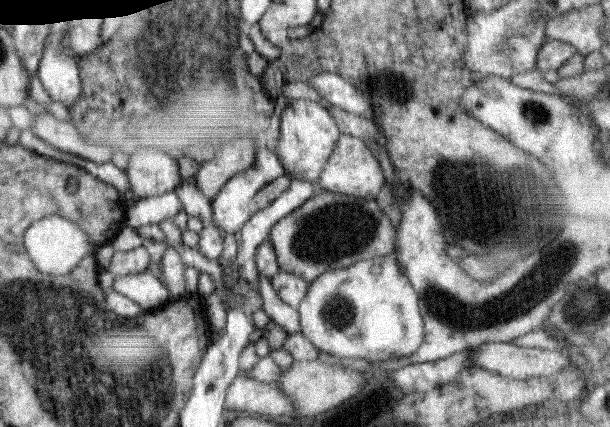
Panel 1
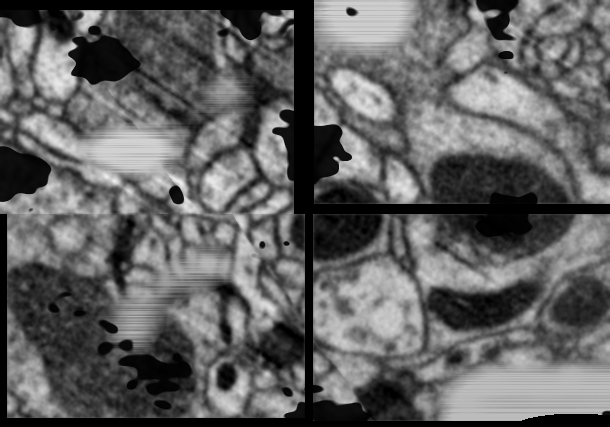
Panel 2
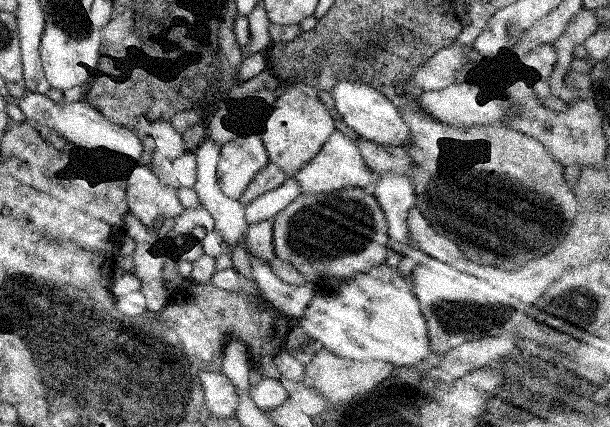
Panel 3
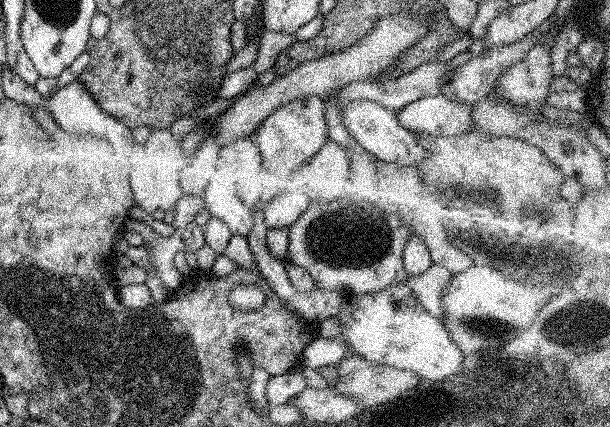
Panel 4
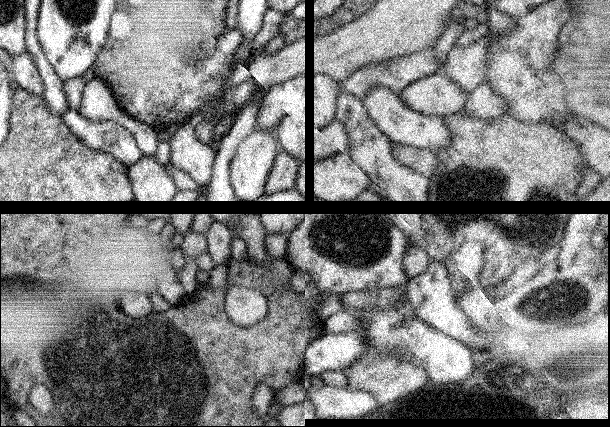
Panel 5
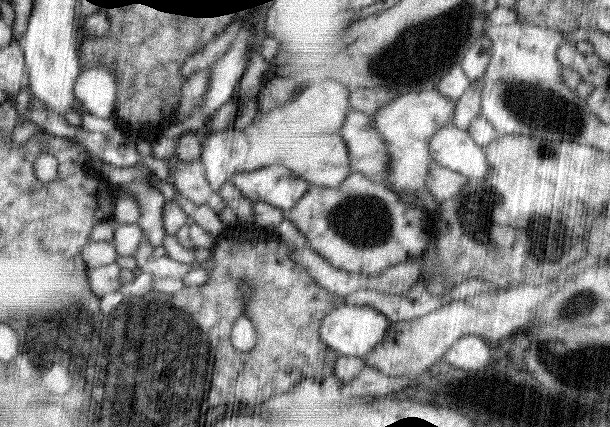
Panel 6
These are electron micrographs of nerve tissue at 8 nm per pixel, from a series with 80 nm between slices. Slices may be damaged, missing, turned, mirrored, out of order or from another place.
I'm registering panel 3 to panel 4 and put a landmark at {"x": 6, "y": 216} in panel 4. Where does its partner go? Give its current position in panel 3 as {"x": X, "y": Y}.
{"x": 2, "y": 224}

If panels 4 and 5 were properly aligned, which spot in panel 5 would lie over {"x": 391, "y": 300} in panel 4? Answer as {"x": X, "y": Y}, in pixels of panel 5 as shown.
{"x": 389, "y": 301}

